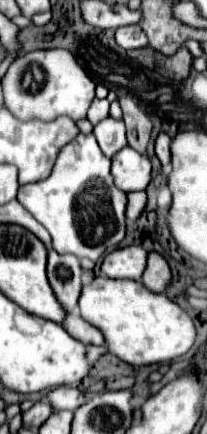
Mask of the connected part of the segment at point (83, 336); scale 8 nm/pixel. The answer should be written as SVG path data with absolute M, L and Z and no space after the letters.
M67 314L65 318L67 324L67 332L77 338L83 344L93 344L93 346L103 346L105 344L105 336L101 334L101 330L97 330L95 326L91 326L89 322L85 322L79 314Z

